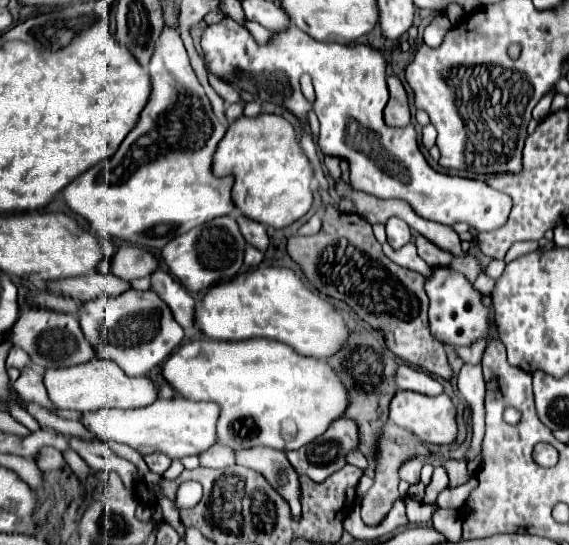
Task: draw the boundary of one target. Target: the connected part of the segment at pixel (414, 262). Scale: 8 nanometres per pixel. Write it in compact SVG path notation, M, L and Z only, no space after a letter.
M410 241L408 245L404 245L402 249L392 249L388 243L384 243L384 253L386 253L386 257L388 259L392 259L396 265L400 265L400 267L408 267L408 269L414 269L414 271L418 271L418 273L422 273L422 275L428 275L430 271L432 271L432 267L418 255L418 251L416 251L416 245Z

